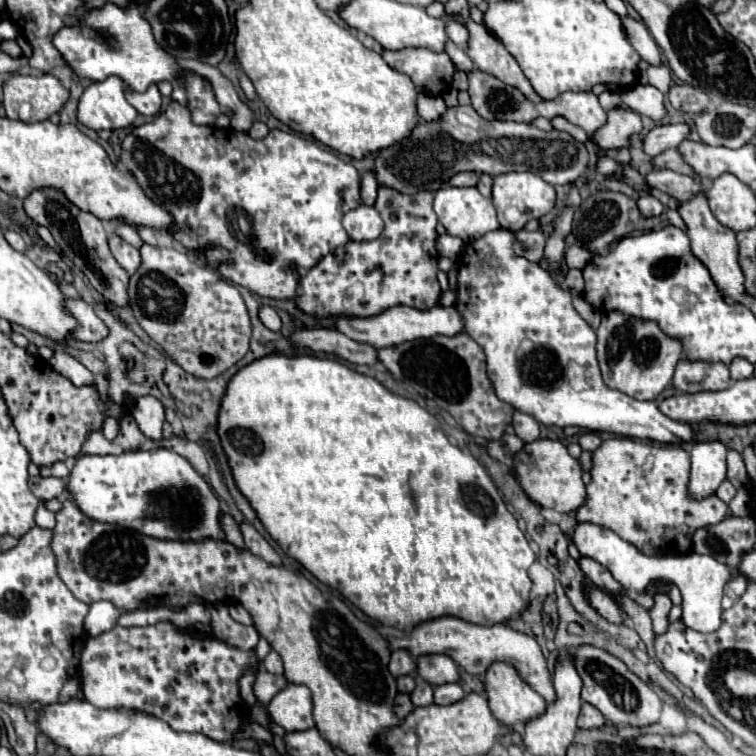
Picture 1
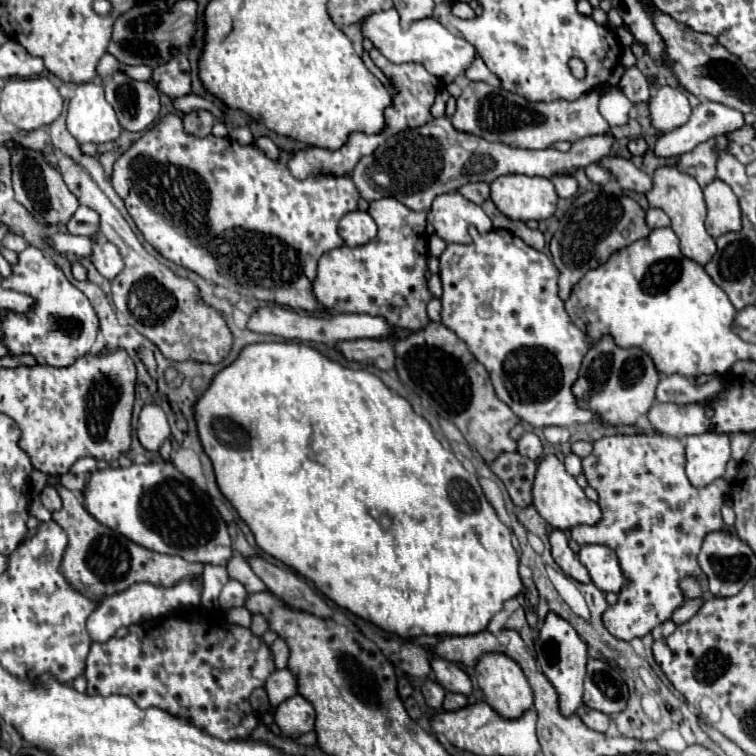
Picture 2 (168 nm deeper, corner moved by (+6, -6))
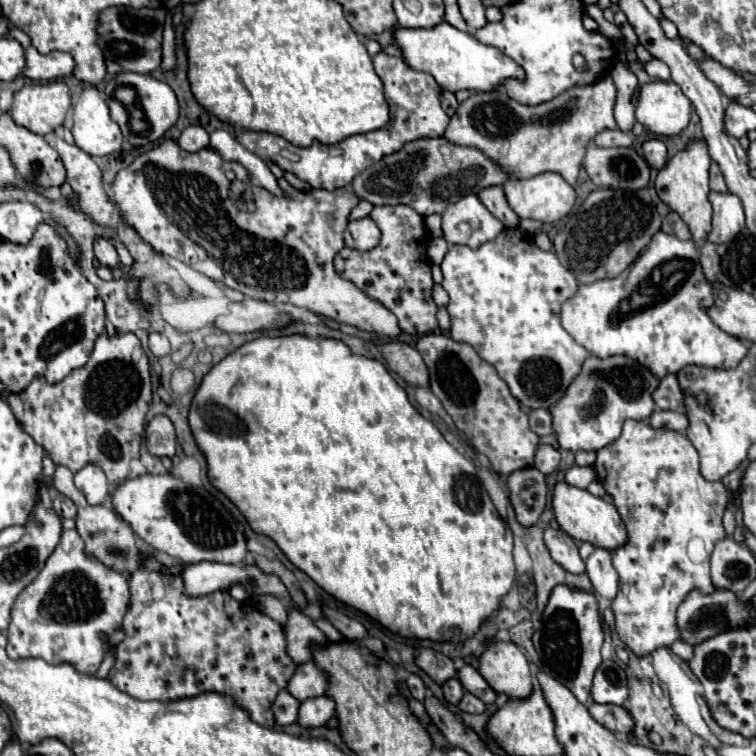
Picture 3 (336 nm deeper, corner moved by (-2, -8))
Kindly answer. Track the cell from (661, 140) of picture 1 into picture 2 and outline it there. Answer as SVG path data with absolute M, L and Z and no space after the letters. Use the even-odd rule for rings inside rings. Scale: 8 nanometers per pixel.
M702 100L694 112L692 118L666 134L662 134L656 140L654 154L662 158L672 158L690 152L698 144L710 140L712 136L724 134L728 130L736 130L744 124L744 116L724 104Z

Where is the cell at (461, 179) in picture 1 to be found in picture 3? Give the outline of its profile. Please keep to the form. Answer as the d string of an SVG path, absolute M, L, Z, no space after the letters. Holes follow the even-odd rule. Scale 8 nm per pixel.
M490 186L490 188L484 188L478 198L482 200L482 204L490 210L490 214L494 214L504 226L518 226L520 224L520 218L518 214L508 206L506 202L506 196L504 196L504 190L500 186Z

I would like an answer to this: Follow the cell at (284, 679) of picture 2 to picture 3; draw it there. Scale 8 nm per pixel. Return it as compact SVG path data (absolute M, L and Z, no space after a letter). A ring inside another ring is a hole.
M306 662L298 666L296 674L288 682L288 692L302 702L306 698L322 696L328 690L328 686L328 674L324 674L324 670L320 670L314 662Z

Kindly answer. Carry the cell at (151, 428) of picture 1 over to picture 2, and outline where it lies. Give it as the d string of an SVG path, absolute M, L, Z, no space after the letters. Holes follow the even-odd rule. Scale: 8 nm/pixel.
M146 404L138 416L136 432L138 432L140 444L146 450L150 452L158 450L164 444L164 440L170 436L170 426L164 410L156 404Z

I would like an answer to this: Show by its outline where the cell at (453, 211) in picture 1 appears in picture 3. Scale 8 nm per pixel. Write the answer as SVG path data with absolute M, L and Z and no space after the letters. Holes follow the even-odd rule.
M468 194L446 208L442 214L444 238L450 244L462 244L472 250L496 238L504 224L498 218L492 218L476 194Z

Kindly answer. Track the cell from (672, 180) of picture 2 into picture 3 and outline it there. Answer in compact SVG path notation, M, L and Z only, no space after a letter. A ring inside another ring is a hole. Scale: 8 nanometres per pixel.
M692 140L686 144L686 148L678 154L674 154L666 168L658 172L656 176L656 192L662 202L666 202L674 212L680 214L680 218L690 226L690 232L694 236L694 242L700 244L708 232L710 232L710 220L712 220L712 206L708 202L708 170L710 170L710 154L708 154L708 144L704 140Z

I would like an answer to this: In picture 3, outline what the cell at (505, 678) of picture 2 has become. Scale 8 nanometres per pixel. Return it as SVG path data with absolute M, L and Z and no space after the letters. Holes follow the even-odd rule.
M492 642L480 656L480 674L508 698L528 698L532 692L530 662L514 642Z

